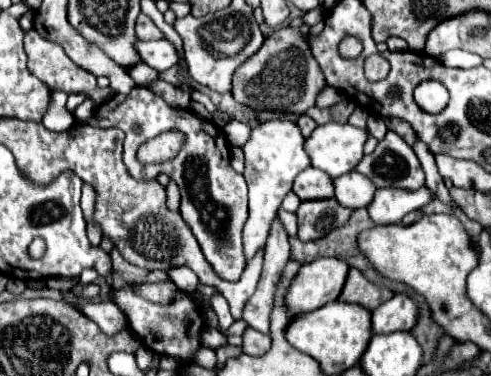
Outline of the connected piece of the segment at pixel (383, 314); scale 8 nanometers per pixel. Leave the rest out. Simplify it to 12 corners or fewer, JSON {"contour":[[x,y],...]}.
{"contour":[[394,295],[372,311],[372,333],[408,331],[416,303]]}

